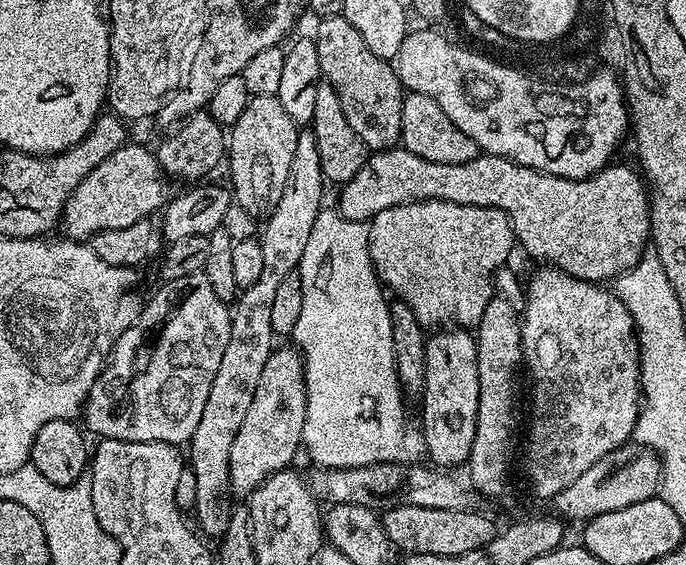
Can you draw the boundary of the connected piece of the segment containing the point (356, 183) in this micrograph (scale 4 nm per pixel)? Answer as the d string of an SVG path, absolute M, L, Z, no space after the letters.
M397 146L387 148L385 152L372 152L365 159L362 170L358 170L355 178L339 189L338 211L347 220L368 222L382 214L382 210L390 210L390 206L409 204L415 200L445 200L497 208L506 214L515 243L519 247L521 244L534 259L540 260L536 262L543 262L579 280L608 282L634 268L644 254L644 244L646 248L650 240L649 189L635 167L632 169L624 164L615 164L587 176L585 180L571 180L487 154L475 156L470 162L462 162L458 166L442 166L442 162L426 162L426 158L418 158L418 154L410 154L410 150Z

